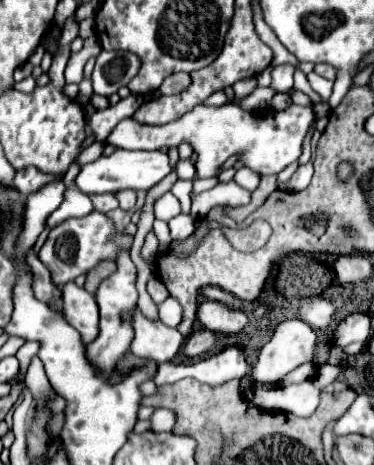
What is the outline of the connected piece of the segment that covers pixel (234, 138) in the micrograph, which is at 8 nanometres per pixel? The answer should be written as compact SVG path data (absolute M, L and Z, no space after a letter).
M226 103L222 107L198 105L178 121L166 125L144 125L134 121L132 117L122 119L112 129L106 141L118 149L160 149L180 145L180 141L188 141L194 147L194 153L198 155L196 159L198 179L218 177L218 171L222 169L224 161L236 153L240 153L240 159L244 161L246 167L260 171L260 175L276 175L286 165L290 165L300 157L302 141L314 119L316 115L312 105L308 107L290 105L284 111L266 111L264 117L260 119L254 119L250 111L244 111L234 103Z

